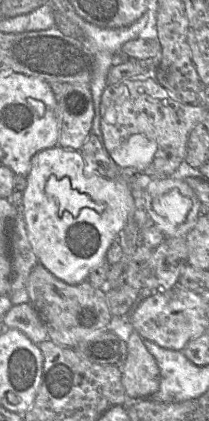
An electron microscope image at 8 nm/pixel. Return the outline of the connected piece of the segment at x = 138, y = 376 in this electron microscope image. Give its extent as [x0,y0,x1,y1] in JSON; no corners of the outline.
[122,329,160,399]

